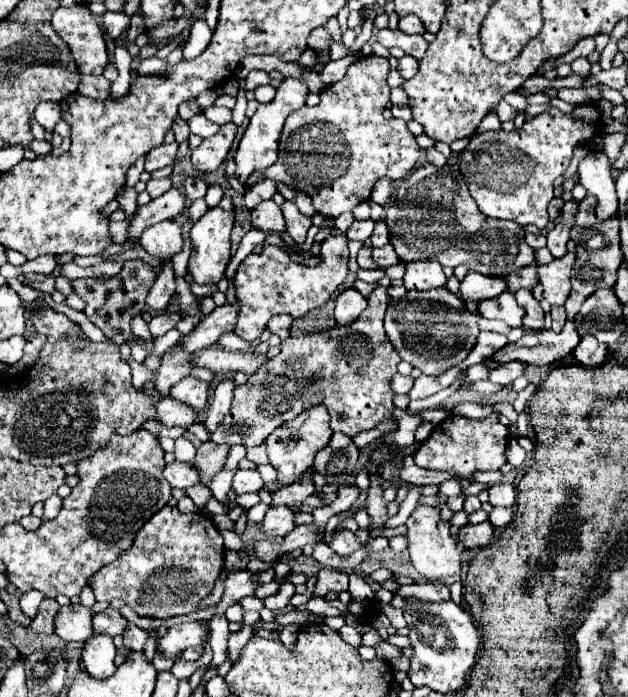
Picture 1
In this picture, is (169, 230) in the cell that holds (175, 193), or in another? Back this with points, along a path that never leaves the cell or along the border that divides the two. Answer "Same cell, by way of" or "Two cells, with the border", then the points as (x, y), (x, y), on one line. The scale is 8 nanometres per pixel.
Two cells, with the border (139, 240), (142, 236), (142, 233), (145, 232), (147, 228), (150, 228), (152, 225), (161, 223), (162, 221), (177, 220)

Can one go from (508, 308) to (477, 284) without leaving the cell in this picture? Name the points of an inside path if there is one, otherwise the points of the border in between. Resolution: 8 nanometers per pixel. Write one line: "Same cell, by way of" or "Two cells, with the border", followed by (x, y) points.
Two cells, with the border (477, 304), (480, 301), (485, 301), (486, 299), (493, 299), (494, 297), (498, 297), (498, 295), (501, 295), (505, 290), (507, 290)

